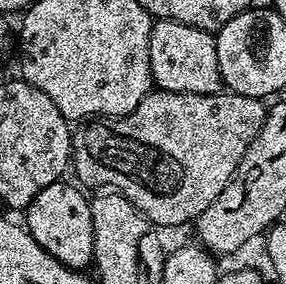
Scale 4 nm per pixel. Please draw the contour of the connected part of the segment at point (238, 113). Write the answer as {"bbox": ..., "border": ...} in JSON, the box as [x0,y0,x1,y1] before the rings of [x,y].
{"bbox":[71,89,268,229],"border":[[[153,89],[141,101],[141,105],[137,105],[137,109],[133,109],[128,115],[122,117],[99,117],[94,121],[87,121],[82,124],[80,131],[76,130],[71,137],[71,163],[73,171],[75,167],[75,175],[80,179],[78,182],[84,188],[95,187],[91,189],[110,189],[124,195],[134,207],[140,211],[143,216],[156,227],[166,229],[166,227],[179,227],[182,223],[198,220],[201,213],[205,213],[205,209],[209,209],[209,205],[213,205],[213,201],[217,201],[217,197],[221,197],[221,189],[225,189],[225,185],[229,185],[229,181],[239,170],[241,165],[241,157],[245,157],[245,149],[249,149],[249,145],[253,141],[253,137],[257,137],[257,133],[261,129],[261,125],[267,116],[268,104],[261,99],[253,97],[245,97],[244,95],[232,95],[230,93],[220,93],[217,95],[194,95],[193,93],[177,93],[176,91],[161,91]]]}

